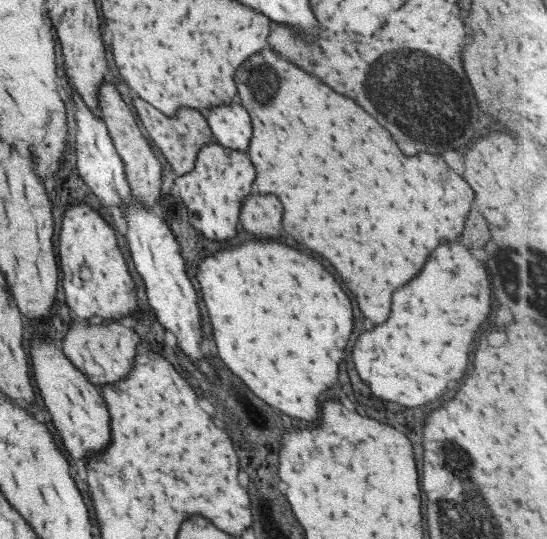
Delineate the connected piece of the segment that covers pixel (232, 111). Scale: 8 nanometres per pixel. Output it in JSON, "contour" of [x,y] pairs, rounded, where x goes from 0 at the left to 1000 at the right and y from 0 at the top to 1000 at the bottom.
{"contour":[[[439,193],[389,197],[375,206],[375,221],[395,263],[419,276],[453,278],[461,230],[453,208]]]}

